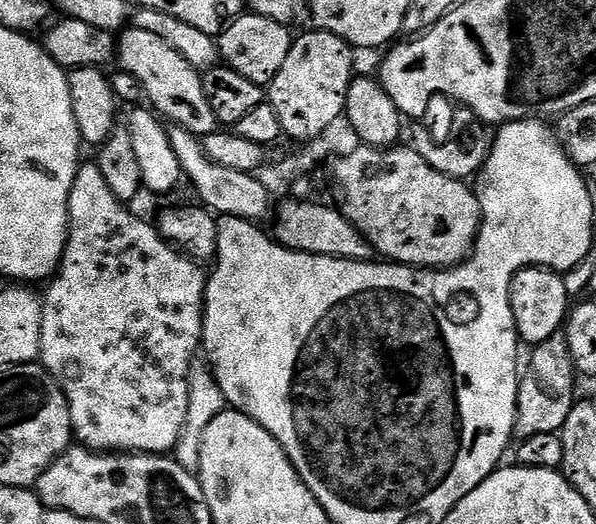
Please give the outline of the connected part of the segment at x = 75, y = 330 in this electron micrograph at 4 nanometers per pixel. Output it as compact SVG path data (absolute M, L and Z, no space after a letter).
M84 162L76 169L74 186L68 195L68 241L60 269L47 285L48 293L43 293L42 334L40 335L40 360L48 369L48 375L59 384L68 399L70 418L72 419L72 435L83 447L94 452L146 452L149 454L168 454L175 449L184 433L188 407L190 406L190 386L188 379L192 376L192 365L197 359L204 338L204 290L206 272L201 265L185 256L178 248L172 247L162 239L159 231L152 228L144 220L139 220L132 212L127 212L125 201L114 198L110 194L110 186L106 186L106 178L102 178L100 167L95 162Z

